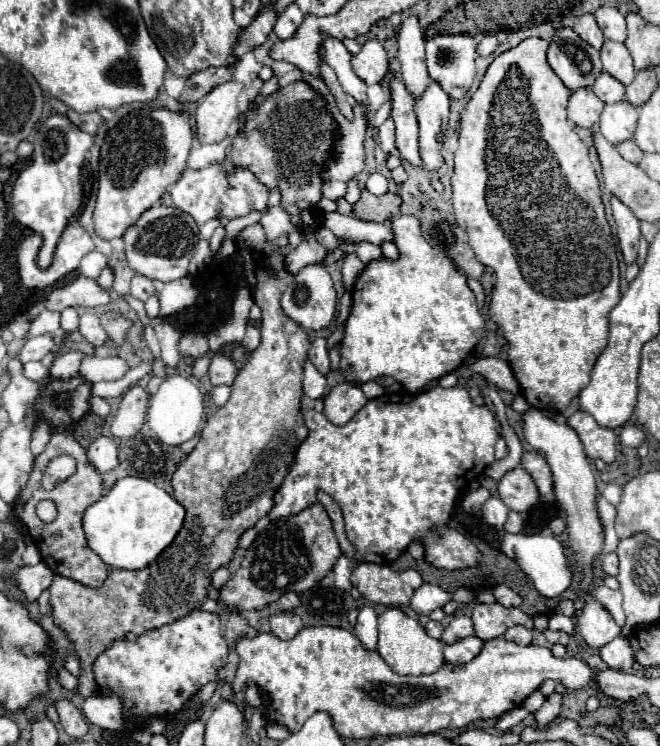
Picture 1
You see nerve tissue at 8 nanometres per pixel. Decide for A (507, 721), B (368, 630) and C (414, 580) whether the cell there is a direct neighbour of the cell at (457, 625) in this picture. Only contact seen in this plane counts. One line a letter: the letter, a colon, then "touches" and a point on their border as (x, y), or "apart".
A: apart
B: apart
C: apart

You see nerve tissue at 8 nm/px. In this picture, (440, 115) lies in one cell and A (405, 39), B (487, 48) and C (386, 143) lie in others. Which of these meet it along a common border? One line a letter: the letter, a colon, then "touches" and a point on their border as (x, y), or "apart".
A: touches (423, 90)
B: apart
C: apart

